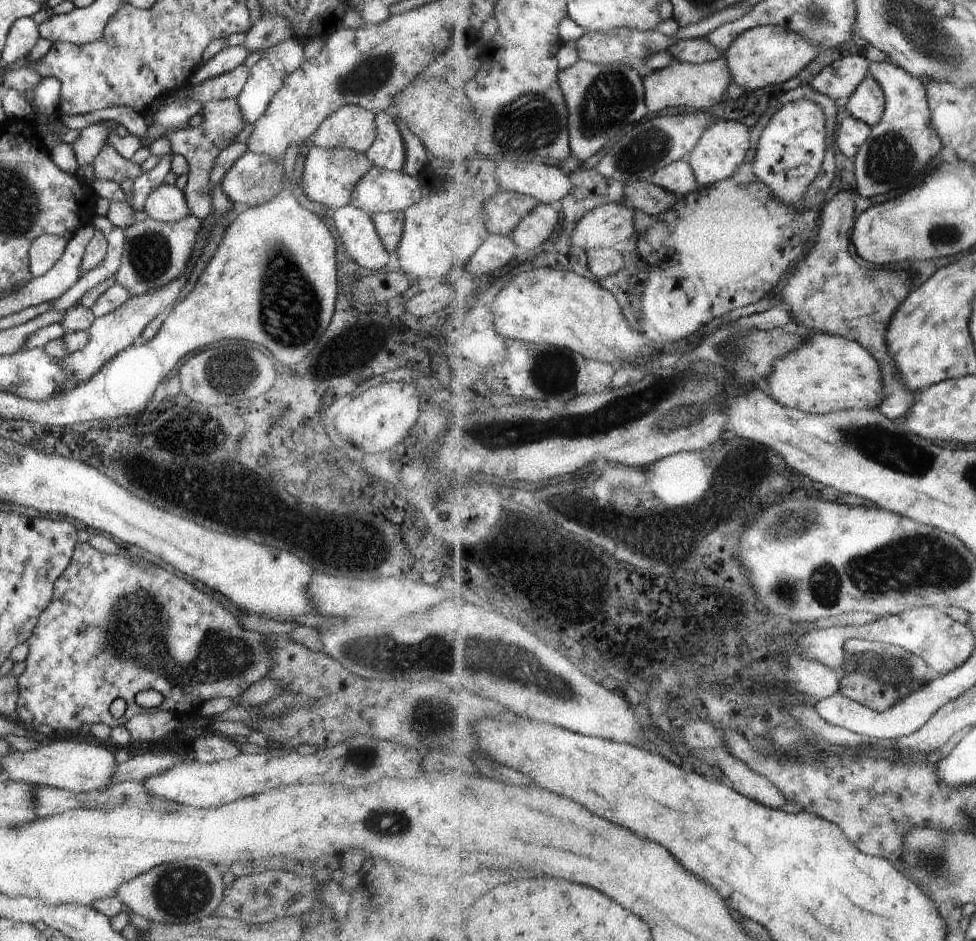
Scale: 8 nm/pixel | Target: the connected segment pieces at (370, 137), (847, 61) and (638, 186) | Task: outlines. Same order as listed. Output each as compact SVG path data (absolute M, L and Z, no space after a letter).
M343 105L326 116L309 138L318 147L351 149L363 153L375 140L374 113L355 105Z
M847 55L821 70L813 80L813 88L833 100L849 99L861 83L871 76L870 64L865 56Z
M650 181L630 182L625 188L626 204L653 216L671 211L679 202L674 192Z

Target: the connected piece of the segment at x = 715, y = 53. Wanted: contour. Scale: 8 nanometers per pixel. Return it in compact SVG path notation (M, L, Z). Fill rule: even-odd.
M705 37L682 38L673 43L669 48L677 61L692 65L715 62L724 56L725 52L720 51Z

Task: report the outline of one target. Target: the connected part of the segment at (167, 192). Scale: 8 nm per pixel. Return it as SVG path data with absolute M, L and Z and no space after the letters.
M161 183L147 195L144 211L149 219L162 223L180 221L191 215L182 190L165 183Z

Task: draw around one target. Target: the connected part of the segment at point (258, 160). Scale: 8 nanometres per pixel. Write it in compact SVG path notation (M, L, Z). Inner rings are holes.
M247 151L222 176L220 189L232 202L255 206L271 200L281 189L282 160L272 161L267 155Z

